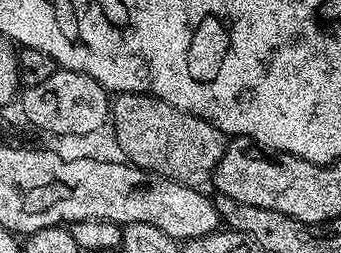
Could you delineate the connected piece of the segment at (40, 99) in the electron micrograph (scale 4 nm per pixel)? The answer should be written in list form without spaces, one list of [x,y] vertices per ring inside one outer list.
[[[56,68],[49,79],[37,83],[37,87],[22,90],[23,113],[31,125],[44,129],[47,133],[56,133],[59,137],[83,137],[86,133],[95,133],[109,121],[109,94],[106,89],[84,73]]]

